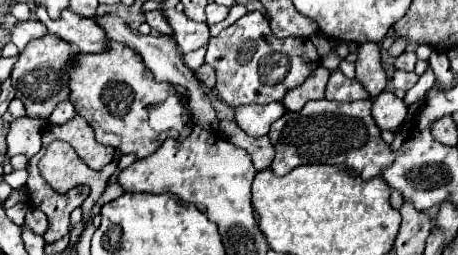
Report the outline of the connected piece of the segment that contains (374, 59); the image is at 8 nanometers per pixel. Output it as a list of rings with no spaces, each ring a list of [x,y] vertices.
[[[373,41],[361,43],[355,65],[357,65],[357,79],[369,91],[371,99],[377,97],[377,93],[383,91],[387,85],[385,71],[381,67],[381,59],[379,59],[379,45]]]

